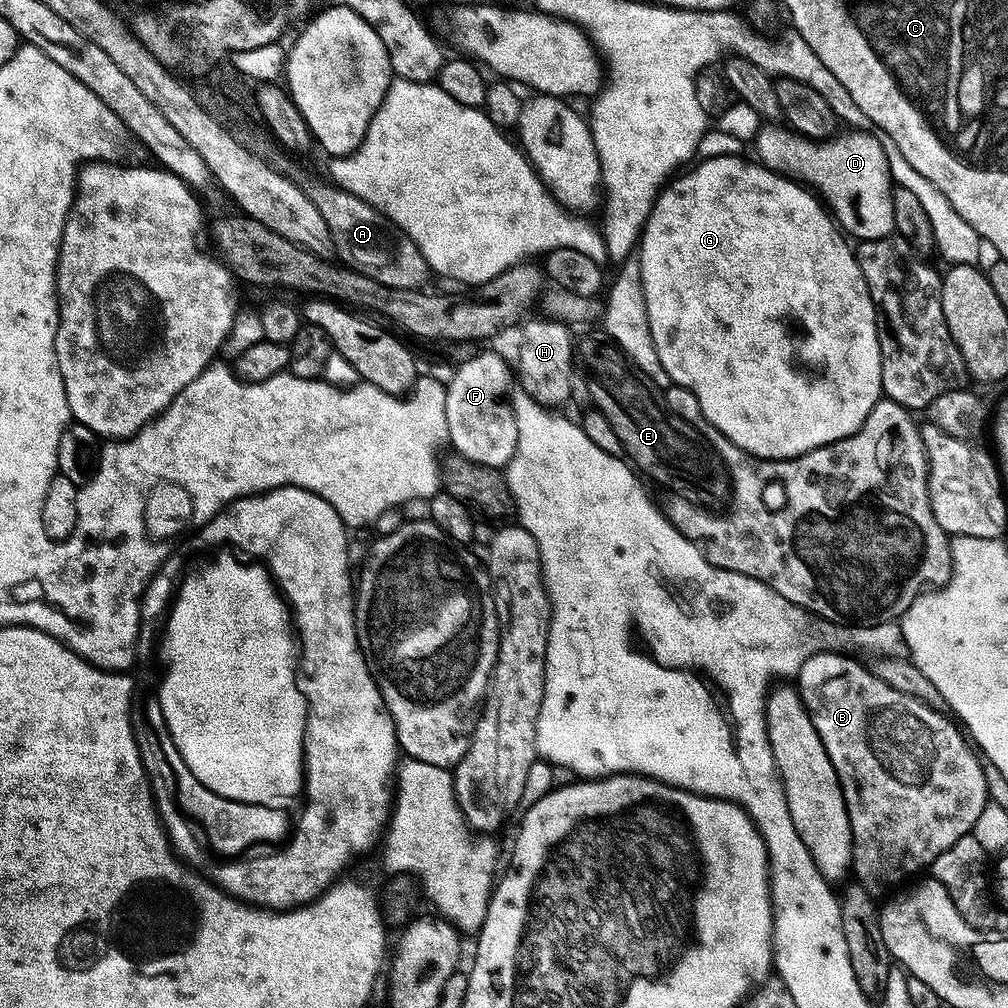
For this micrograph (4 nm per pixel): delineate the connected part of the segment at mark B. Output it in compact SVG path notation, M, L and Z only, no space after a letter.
M821 650L810 658L806 658L806 662L802 662L798 673L798 681L800 680L798 691L810 714L810 722L814 722L814 730L818 730L818 738L822 738L822 746L826 746L826 754L830 754L830 762L834 762L838 782L842 786L842 794L846 798L846 810L852 831L851 871L854 876L856 872L855 879L863 888L870 893L879 894L883 888L888 888L891 884L898 883L899 880L905 879L904 881L907 881L920 874L915 874L915 872L920 872L923 868L925 871L935 862L938 854L942 854L942 850L954 846L954 842L958 842L958 838L971 833L983 808L990 803L986 774L984 773L985 765L982 763L981 757L974 751L973 745L966 739L965 733L947 715L944 717L942 713L935 712L935 707L931 703L924 703L918 697L894 690L893 686L888 686L886 682L882 682L881 679L870 674L870 670L860 660L851 660L850 657L839 656L838 653L839 651L836 650Z

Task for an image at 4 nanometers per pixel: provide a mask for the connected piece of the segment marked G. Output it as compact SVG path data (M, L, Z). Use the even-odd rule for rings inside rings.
M737 155L700 160L693 172L677 175L657 195L638 245L642 290L646 294L646 314L650 334L654 338L654 350L658 350L658 358L669 381L690 390L704 417L743 452L760 460L793 460L803 452L853 436L882 398L877 310L868 293L866 278L862 278L853 245L847 244L845 233L826 211L825 205L805 185L781 176L779 172L772 172L759 162L744 159L743 155Z

